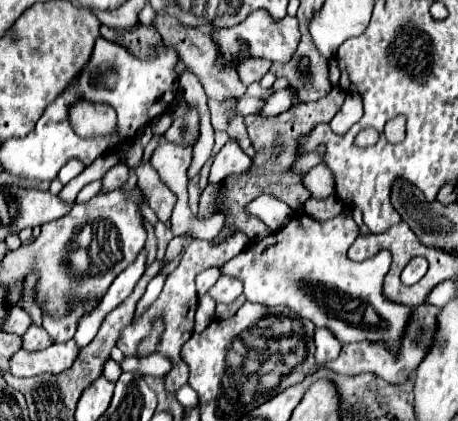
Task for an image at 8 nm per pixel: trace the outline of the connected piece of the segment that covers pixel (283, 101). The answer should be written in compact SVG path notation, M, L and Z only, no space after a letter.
M289 89L275 91L275 93L269 97L267 105L263 107L263 115L279 115L279 113L283 113L283 111L289 111L289 109L293 107L293 103L295 103L295 97L293 97L293 93L291 93Z

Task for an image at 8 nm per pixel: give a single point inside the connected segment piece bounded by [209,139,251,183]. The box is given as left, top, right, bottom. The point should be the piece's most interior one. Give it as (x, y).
(231, 159)

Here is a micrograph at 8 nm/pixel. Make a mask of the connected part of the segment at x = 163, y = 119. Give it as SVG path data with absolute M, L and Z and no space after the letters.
M168 113L153 119L150 123L153 134L164 135L166 130L171 126L173 119Z

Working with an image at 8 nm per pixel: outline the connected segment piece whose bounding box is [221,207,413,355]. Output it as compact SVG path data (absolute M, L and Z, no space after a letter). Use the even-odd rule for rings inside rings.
M349 207L337 217L321 223L307 213L295 213L287 223L287 231L251 243L243 253L227 261L221 267L221 273L241 279L245 285L245 297L251 303L267 307L285 305L313 321L315 327L331 329L341 343L357 343L365 339L381 343L387 351L397 355L413 309L387 301L383 295L383 279L391 267L391 253L387 249L363 263L347 259L347 249L355 241L357 231ZM369 313L373 315L371 321L367 321Z

